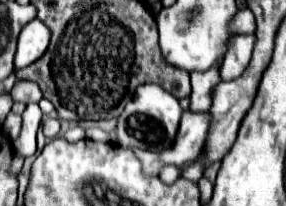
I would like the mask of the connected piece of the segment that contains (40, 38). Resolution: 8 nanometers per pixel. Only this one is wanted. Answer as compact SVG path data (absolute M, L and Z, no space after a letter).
M32 20L28 22L18 38L18 52L16 52L16 68L30 66L36 62L48 48L50 42L50 30L42 20Z

